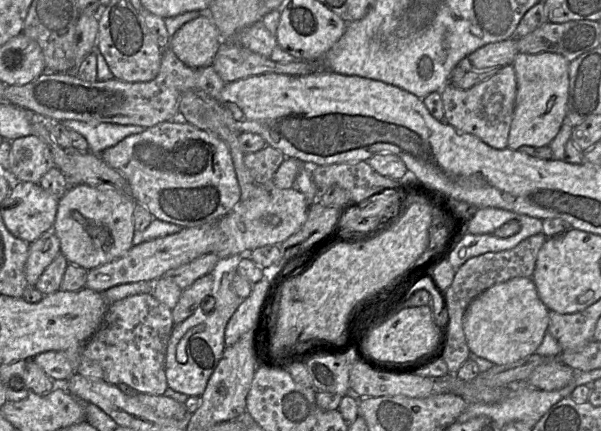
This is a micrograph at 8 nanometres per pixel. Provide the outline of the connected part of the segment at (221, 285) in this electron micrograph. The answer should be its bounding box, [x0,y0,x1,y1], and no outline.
[165,256,243,396]

